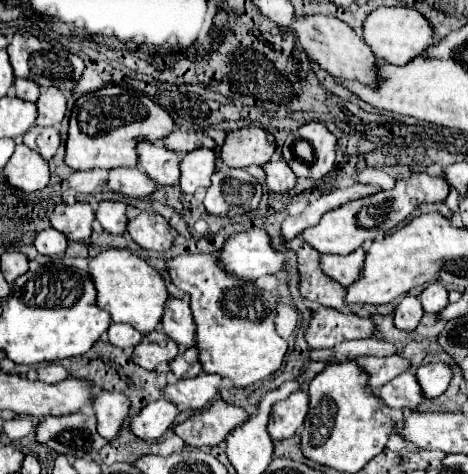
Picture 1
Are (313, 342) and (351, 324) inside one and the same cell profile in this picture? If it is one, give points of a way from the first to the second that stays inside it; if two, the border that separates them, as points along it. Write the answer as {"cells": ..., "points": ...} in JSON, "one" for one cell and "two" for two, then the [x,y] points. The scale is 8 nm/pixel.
{"cells":"one","points":[[334,317]]}

